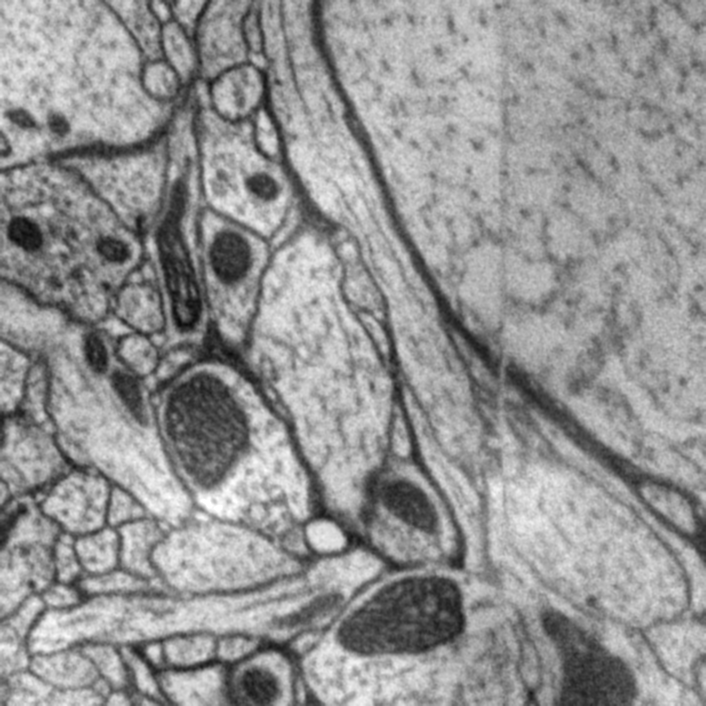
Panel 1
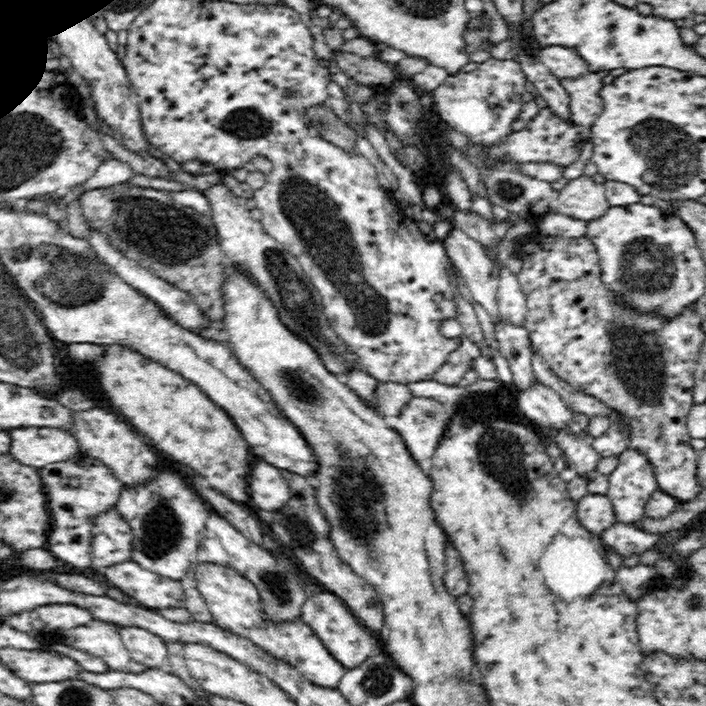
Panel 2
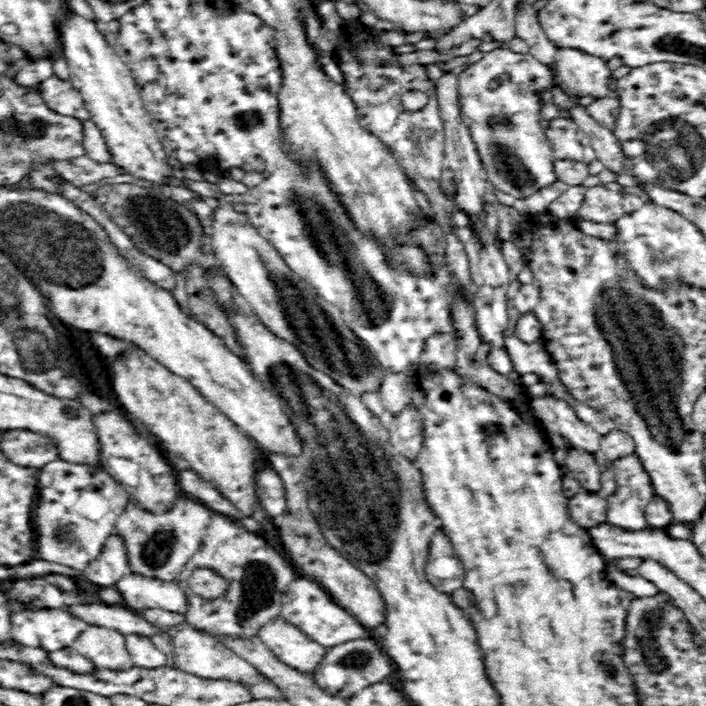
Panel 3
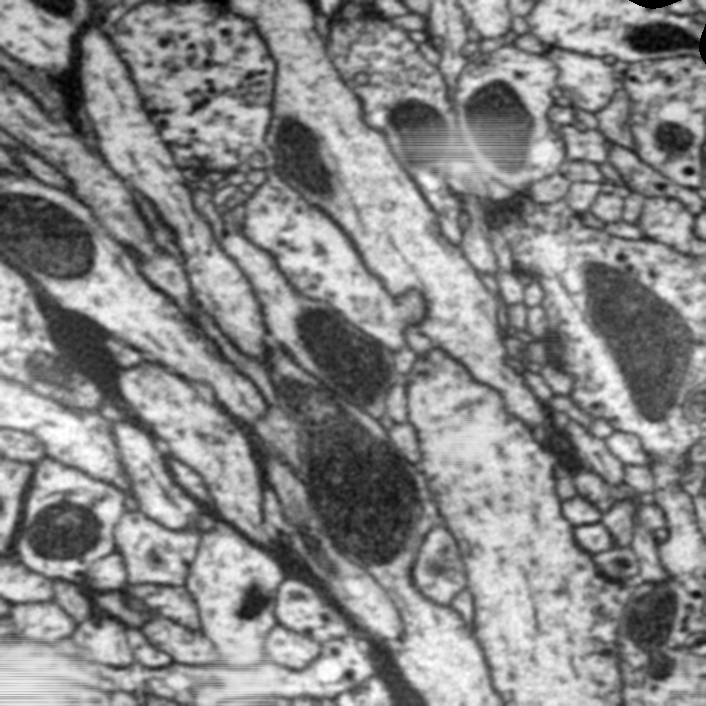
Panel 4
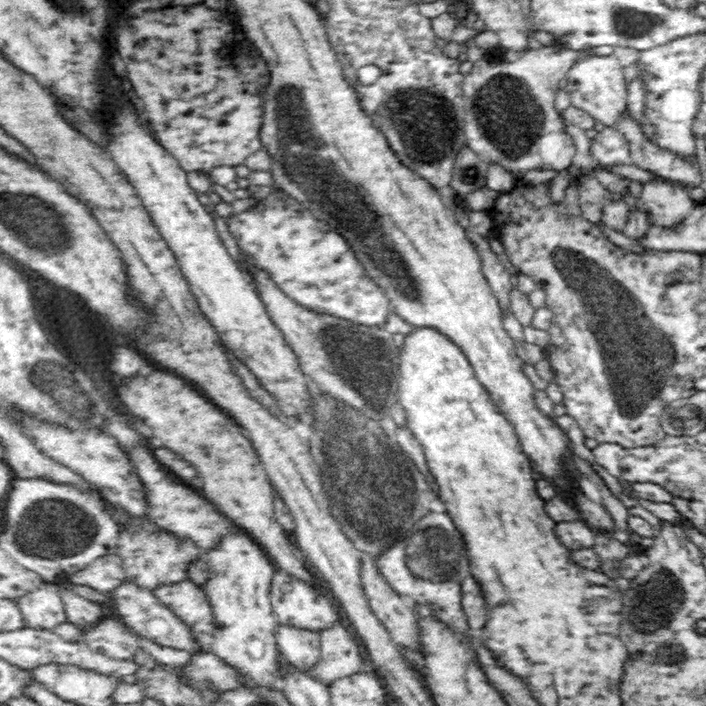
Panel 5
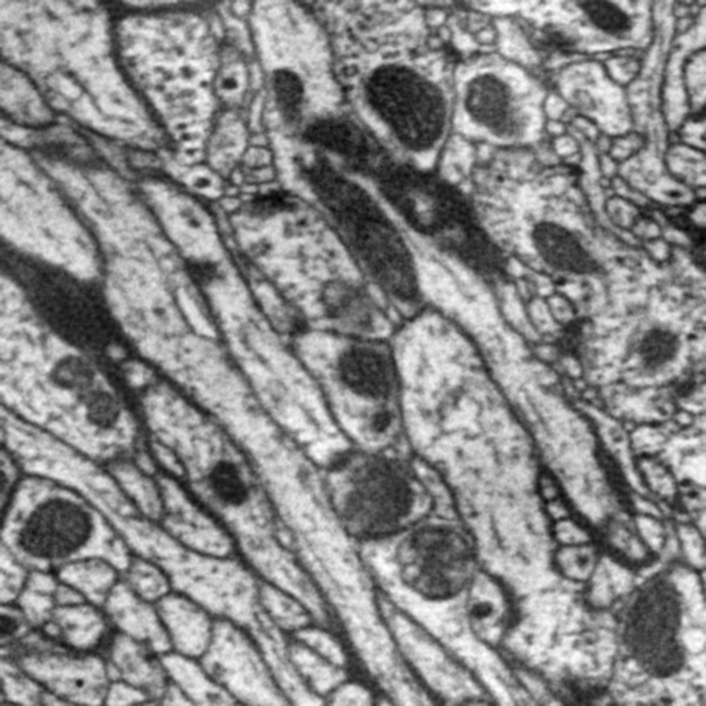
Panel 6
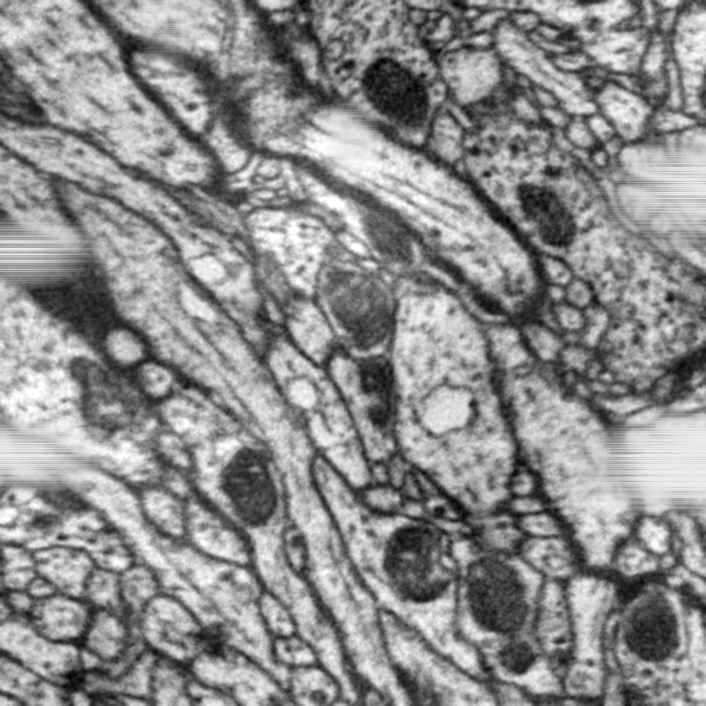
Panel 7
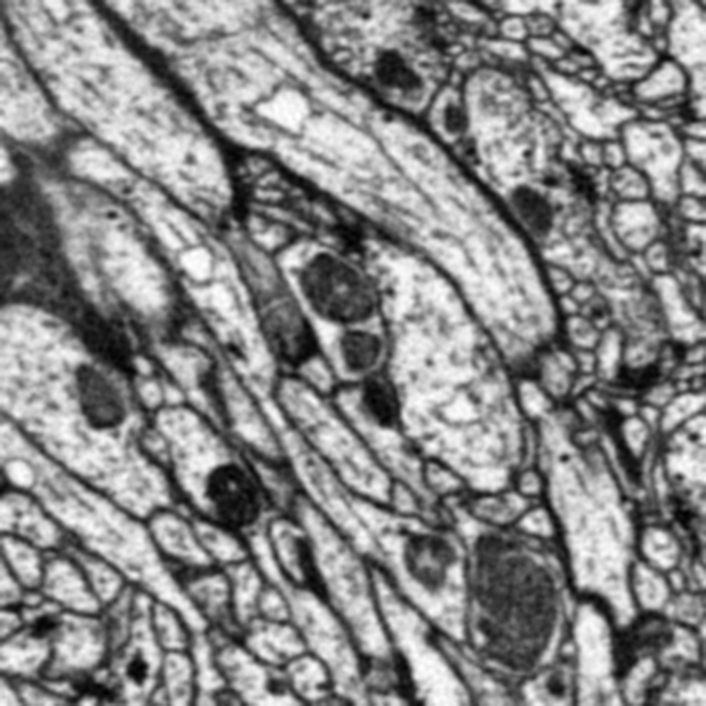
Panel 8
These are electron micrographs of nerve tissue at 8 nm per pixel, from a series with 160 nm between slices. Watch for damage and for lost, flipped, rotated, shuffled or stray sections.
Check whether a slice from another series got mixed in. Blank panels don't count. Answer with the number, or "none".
1

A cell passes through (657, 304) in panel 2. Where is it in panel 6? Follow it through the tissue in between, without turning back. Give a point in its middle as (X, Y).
(646, 170)

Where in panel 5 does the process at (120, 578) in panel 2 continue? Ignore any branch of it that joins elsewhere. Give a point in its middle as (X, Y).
(185, 599)

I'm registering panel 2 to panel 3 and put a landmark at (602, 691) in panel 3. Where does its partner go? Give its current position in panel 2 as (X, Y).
(610, 695)

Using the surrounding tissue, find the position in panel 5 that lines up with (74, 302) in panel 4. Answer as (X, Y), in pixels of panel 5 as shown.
(70, 300)

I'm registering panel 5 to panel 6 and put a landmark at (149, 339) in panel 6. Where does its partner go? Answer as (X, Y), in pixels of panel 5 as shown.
(144, 337)

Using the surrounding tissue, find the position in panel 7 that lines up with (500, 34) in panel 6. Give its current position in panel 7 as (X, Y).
(485, 26)

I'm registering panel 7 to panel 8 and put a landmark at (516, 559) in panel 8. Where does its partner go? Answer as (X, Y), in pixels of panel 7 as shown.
(501, 557)

